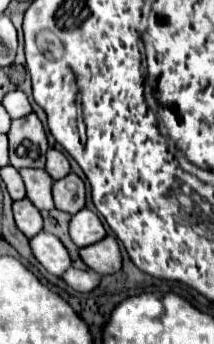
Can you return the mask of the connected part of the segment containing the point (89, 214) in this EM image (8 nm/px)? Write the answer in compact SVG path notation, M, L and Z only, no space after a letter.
M81 209L77 215L73 215L69 223L69 235L79 247L89 247L101 241L107 235L107 231L97 213L89 209Z

